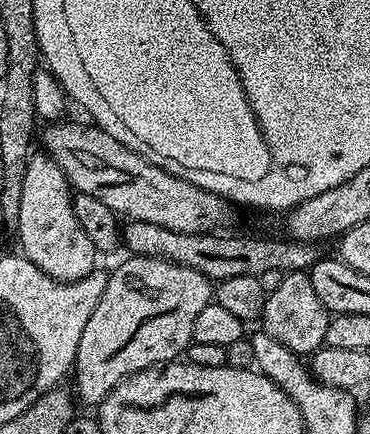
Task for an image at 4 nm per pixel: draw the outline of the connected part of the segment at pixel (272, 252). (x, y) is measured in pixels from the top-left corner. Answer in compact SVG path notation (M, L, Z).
M129 220L123 226L123 246L133 256L164 258L166 261L172 261L180 266L192 267L193 270L200 271L205 277L213 282L220 282L224 279L236 278L241 275L249 277L259 277L267 270L282 270L287 273L305 272L320 259L319 249L311 242L296 241L289 237L254 237L252 235L224 235L225 233L188 233L169 231L167 228L158 227L152 223L143 221Z

